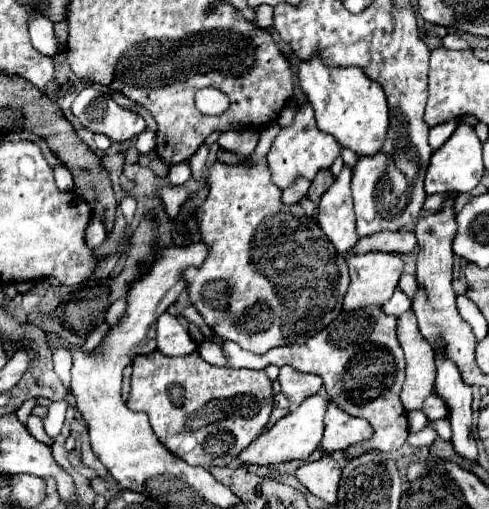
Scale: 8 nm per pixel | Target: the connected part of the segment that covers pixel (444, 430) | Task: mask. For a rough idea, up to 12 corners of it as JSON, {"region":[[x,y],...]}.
{"region":[[447,418],[427,421],[445,441],[451,439],[451,426]]}

